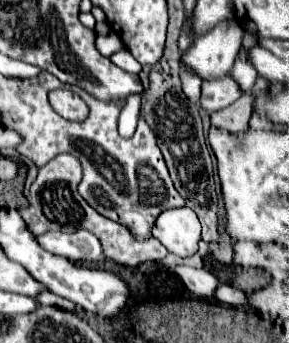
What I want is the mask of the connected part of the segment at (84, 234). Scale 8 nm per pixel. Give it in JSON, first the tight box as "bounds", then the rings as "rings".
{"bounds":[36,231,102,261],"rings":[[[48,231],[36,237],[38,245],[42,249],[68,257],[72,261],[100,261],[102,259],[102,247],[100,241],[88,233],[88,231],[76,231],[76,233],[60,233],[60,231]]]}

